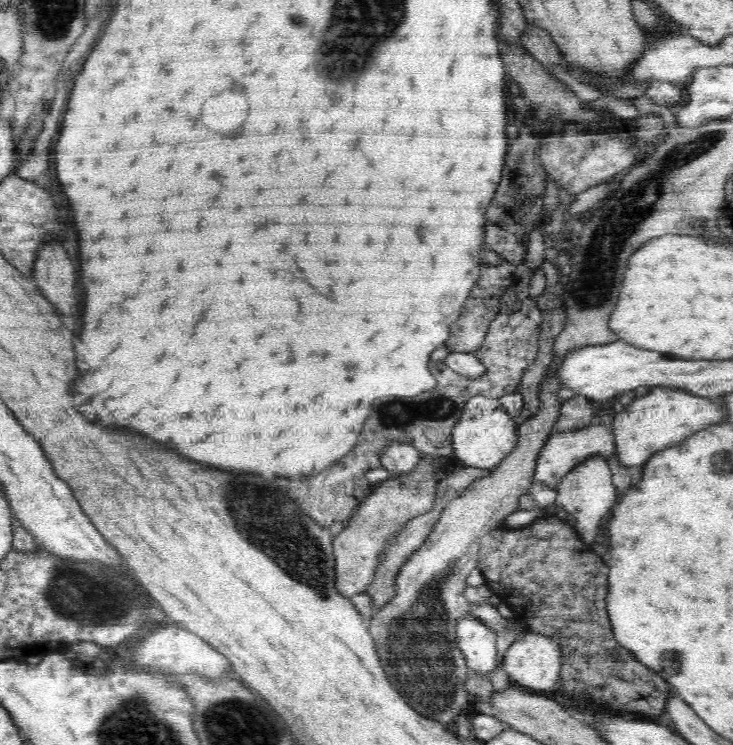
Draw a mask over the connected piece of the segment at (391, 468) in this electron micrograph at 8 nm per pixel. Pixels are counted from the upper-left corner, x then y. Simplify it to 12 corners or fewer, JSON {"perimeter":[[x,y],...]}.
{"perimeter":[[408,443],[382,450],[381,468],[393,477],[410,472],[422,453]]}

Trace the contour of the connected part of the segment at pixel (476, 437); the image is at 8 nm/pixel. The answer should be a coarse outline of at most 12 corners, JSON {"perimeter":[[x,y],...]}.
{"perimeter":[[496,398],[465,402],[454,456],[490,470],[519,441]]}

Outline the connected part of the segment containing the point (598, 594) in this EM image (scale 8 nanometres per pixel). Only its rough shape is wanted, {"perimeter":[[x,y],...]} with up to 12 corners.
{"perimeter":[[546,514],[477,568],[560,645],[568,698],[661,720],[672,688],[614,638],[608,568]]}

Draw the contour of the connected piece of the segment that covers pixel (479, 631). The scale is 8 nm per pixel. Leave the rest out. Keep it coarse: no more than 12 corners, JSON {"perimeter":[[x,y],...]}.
{"perimeter":[[470,613],[455,643],[468,670],[498,666],[497,632]]}

